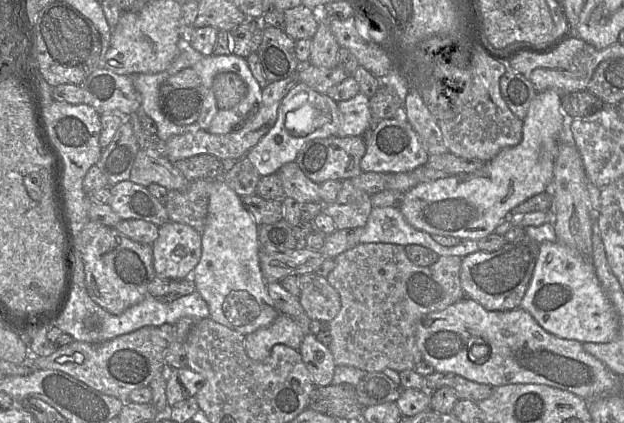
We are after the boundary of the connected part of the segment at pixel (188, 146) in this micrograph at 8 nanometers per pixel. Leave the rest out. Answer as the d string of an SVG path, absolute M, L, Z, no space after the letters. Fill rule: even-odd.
M297 73L280 81L269 82L262 90L260 102L254 113L240 127L225 135L214 135L207 130L200 129L196 123L191 124L193 125L191 131L172 136L165 142L167 159L172 164L200 154L209 154L219 160L232 159L238 161L242 159L274 126L278 117L278 109L283 99L296 83L298 83Z

